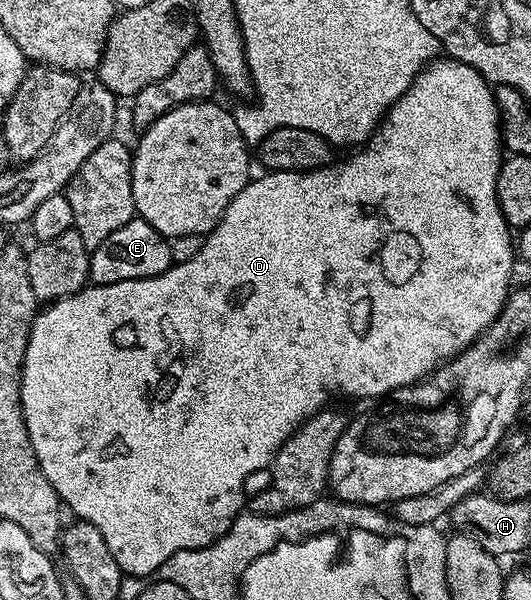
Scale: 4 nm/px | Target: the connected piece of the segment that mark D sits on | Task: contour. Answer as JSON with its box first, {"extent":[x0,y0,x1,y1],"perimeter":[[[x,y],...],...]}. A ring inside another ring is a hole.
{"extent":[21,56,515,579],"perimeter":[[[445,56],[440,60],[429,63],[425,69],[420,70],[415,76],[415,80],[395,100],[395,104],[388,113],[369,141],[364,143],[356,152],[350,156],[346,162],[334,161],[328,168],[318,168],[316,170],[275,170],[262,173],[262,178],[254,177],[231,204],[223,212],[223,216],[217,222],[217,227],[204,235],[199,252],[191,256],[191,260],[179,262],[170,266],[167,272],[163,272],[154,278],[136,278],[135,280],[123,280],[115,284],[106,286],[86,285],[85,289],[78,294],[72,294],[66,298],[61,298],[58,302],[48,303],[44,308],[38,309],[29,329],[29,339],[27,340],[27,352],[23,356],[21,365],[21,411],[23,420],[27,426],[27,436],[31,440],[31,448],[37,457],[39,468],[43,476],[55,488],[55,492],[61,497],[62,503],[74,510],[76,517],[83,522],[95,524],[99,528],[99,533],[103,535],[103,540],[107,543],[107,548],[111,556],[115,556],[115,564],[119,564],[122,575],[148,579],[156,575],[161,569],[161,565],[175,552],[184,550],[198,550],[204,546],[210,546],[215,540],[219,540],[225,535],[227,529],[227,517],[225,510],[233,506],[229,498],[246,497],[245,481],[252,474],[264,471],[273,465],[273,457],[279,452],[279,448],[287,439],[293,435],[301,423],[306,422],[312,414],[318,414],[326,405],[328,398],[369,398],[368,400],[380,400],[393,390],[398,390],[404,386],[410,386],[421,379],[429,377],[434,370],[443,362],[454,358],[456,354],[463,353],[481,333],[499,316],[499,312],[505,306],[505,301],[509,299],[511,285],[509,281],[513,278],[513,258],[515,262],[515,242],[509,239],[511,227],[501,215],[499,202],[497,200],[497,177],[499,168],[503,161],[503,147],[501,145],[501,116],[497,109],[497,95],[494,87],[475,68],[471,68],[462,62],[455,61],[454,58]]]}

